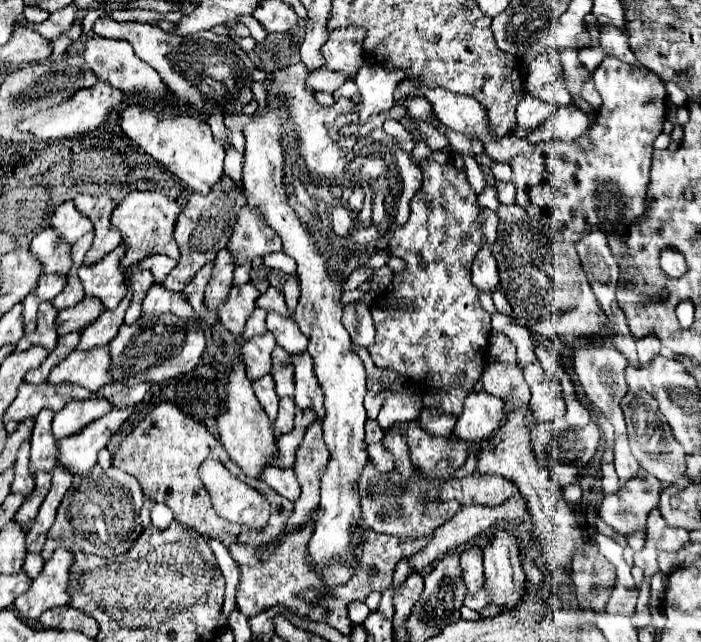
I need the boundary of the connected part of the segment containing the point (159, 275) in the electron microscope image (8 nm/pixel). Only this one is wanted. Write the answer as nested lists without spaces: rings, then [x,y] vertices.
[[[155,254],[155,256],[151,256],[151,258],[143,260],[141,264],[128,268],[126,270],[126,276],[129,279],[137,269],[151,270],[151,272],[153,272],[153,276],[155,276],[155,280],[157,280],[159,284],[163,284],[163,282],[165,282],[165,278],[169,276],[169,272],[171,272],[175,266],[177,266],[177,262],[175,262],[175,260],[171,260],[171,258],[163,256],[163,254]]]

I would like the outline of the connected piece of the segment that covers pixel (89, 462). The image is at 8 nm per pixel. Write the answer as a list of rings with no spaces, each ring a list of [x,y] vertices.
[[[113,408],[107,416],[87,424],[81,432],[59,440],[57,444],[57,466],[67,468],[75,474],[87,474],[97,464],[97,452],[107,446],[109,438],[121,430],[121,424],[135,412],[129,408]]]

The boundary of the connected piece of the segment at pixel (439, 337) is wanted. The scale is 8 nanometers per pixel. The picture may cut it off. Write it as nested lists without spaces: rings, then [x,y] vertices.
[[[423,160],[419,164],[421,168],[421,174],[423,174],[423,186],[421,190],[417,192],[417,196],[411,200],[411,216],[409,216],[409,222],[395,230],[395,234],[391,236],[389,240],[389,252],[391,256],[397,256],[405,262],[405,268],[401,272],[397,272],[393,276],[393,289],[386,296],[381,296],[375,300],[375,304],[371,306],[371,314],[373,314],[373,322],[375,322],[375,330],[377,330],[377,336],[375,336],[375,342],[367,348],[375,366],[377,368],[385,368],[385,370],[393,370],[397,372],[401,378],[405,378],[407,382],[415,382],[419,386],[425,386],[425,388],[435,388],[441,398],[439,402],[435,404],[435,408],[447,416],[459,416],[461,414],[461,408],[463,408],[463,400],[469,396],[469,392],[473,390],[475,382],[481,378],[481,372],[485,368],[485,352],[487,352],[487,338],[489,338],[489,332],[491,332],[491,314],[485,312],[479,304],[479,298],[477,298],[477,288],[471,284],[471,264],[473,264],[473,258],[475,254],[479,252],[479,248],[483,246],[481,244],[481,230],[479,230],[479,204],[477,204],[477,196],[475,192],[471,190],[467,178],[463,172],[457,172],[453,166],[445,166],[445,164],[437,164],[433,160]]]

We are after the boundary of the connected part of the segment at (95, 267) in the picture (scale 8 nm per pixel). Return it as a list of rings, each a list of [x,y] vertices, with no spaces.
[[[119,246],[107,254],[101,262],[79,268],[79,278],[85,288],[85,296],[97,296],[107,310],[115,310],[127,294],[125,272],[121,270],[121,258],[125,248]]]

